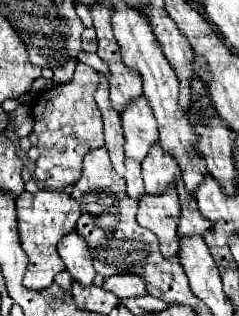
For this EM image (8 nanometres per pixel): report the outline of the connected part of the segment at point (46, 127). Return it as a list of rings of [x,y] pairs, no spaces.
[[[78,62],[74,78],[62,86],[54,86],[40,96],[36,96],[32,114],[34,114],[34,134],[38,136],[40,158],[36,160],[34,176],[44,182],[48,190],[62,190],[70,184],[76,184],[82,174],[82,158],[86,152],[104,146],[102,116],[94,102],[94,92],[98,88],[100,74]]]

